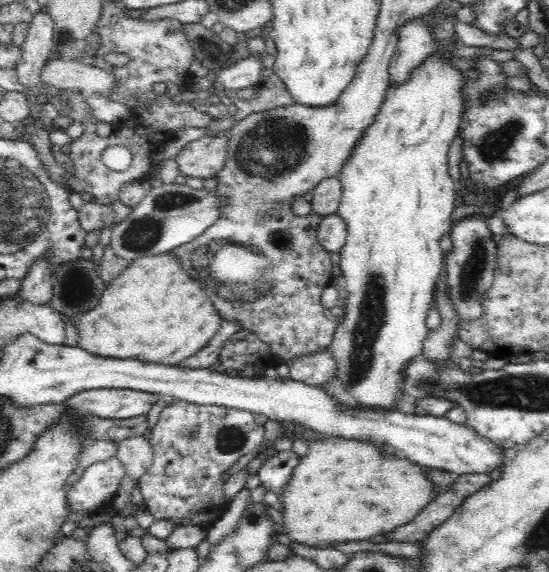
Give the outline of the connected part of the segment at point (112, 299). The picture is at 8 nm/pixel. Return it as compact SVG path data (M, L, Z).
M172 251L170 252L163 252L159 254L155 254L153 256L141 256L141 258L137 258L131 262L131 266L127 266L123 271L121 271L121 274L119 276L115 277L115 280L112 280L110 284L107 286L107 288L103 291L101 300L99 301L99 304L92 308L89 312L83 313L82 315L76 316L74 318L75 326L77 327L77 330L79 330L79 344L78 346L83 348L83 350L86 350L87 352L91 352L94 356L101 356L111 359L134 359L139 360L143 363L159 363L159 364L165 364L165 365L179 365L183 360L187 360L187 358L191 358L191 356L194 356L196 352L199 352L202 348L205 348L205 345L214 337L214 334L219 330L219 327L222 323L221 315L217 312L217 309L214 307L214 304L211 302L210 296L208 295L208 288L212 285L212 280L210 280L210 274L209 278L205 278L205 280L195 280L194 278L190 277L190 274L188 272L185 272L183 270L182 264L179 262L179 259L176 257L176 254L173 254Z

